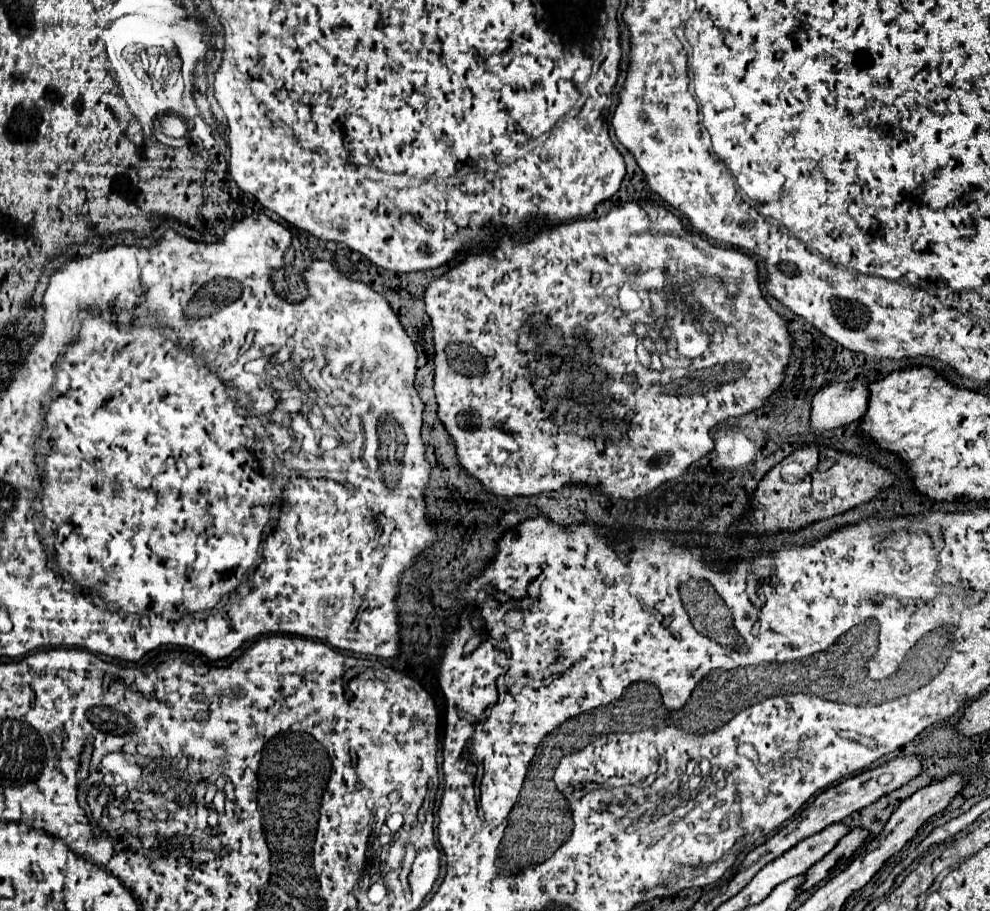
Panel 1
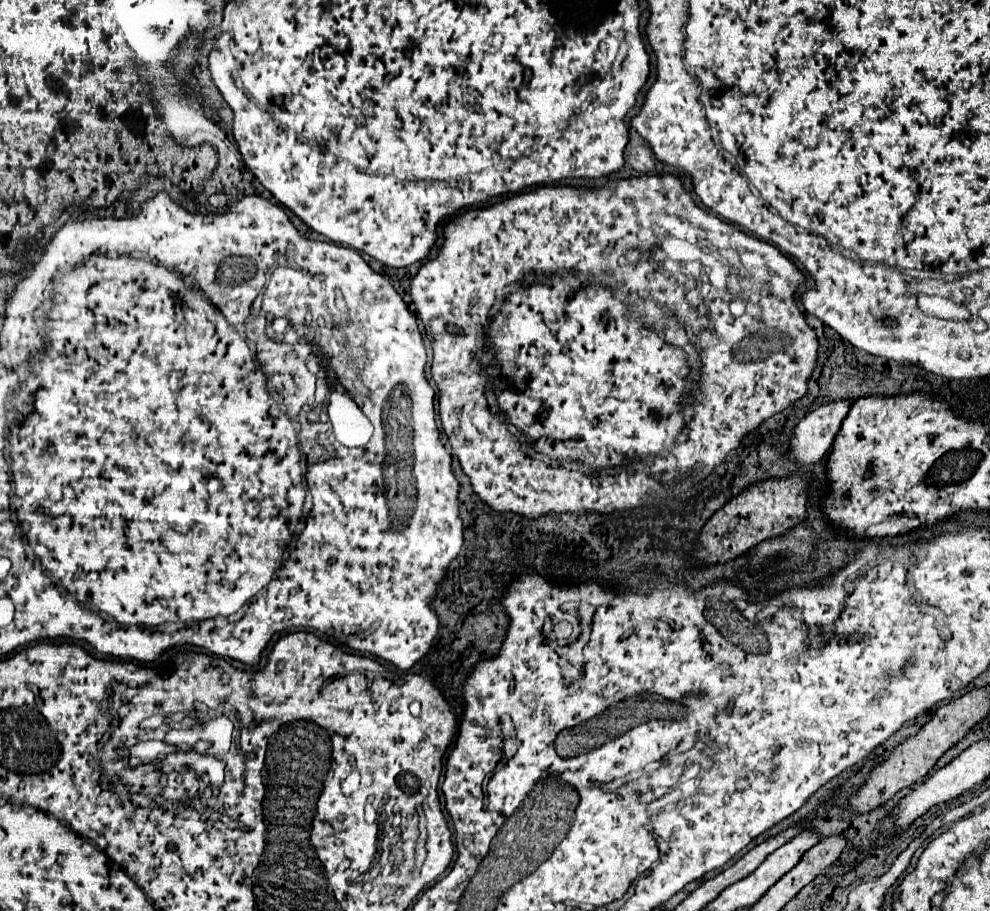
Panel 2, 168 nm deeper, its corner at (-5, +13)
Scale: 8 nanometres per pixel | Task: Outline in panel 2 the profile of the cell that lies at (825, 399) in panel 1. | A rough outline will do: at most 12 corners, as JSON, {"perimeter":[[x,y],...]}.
{"perimeter":[[851,400],[809,412],[793,430],[799,464],[815,464],[831,448]]}

